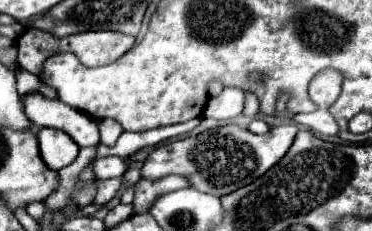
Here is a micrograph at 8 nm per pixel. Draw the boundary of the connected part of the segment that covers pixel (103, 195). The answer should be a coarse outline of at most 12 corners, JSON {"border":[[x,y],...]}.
{"border":[[123,176],[97,182],[93,204],[107,204],[121,188]]}

